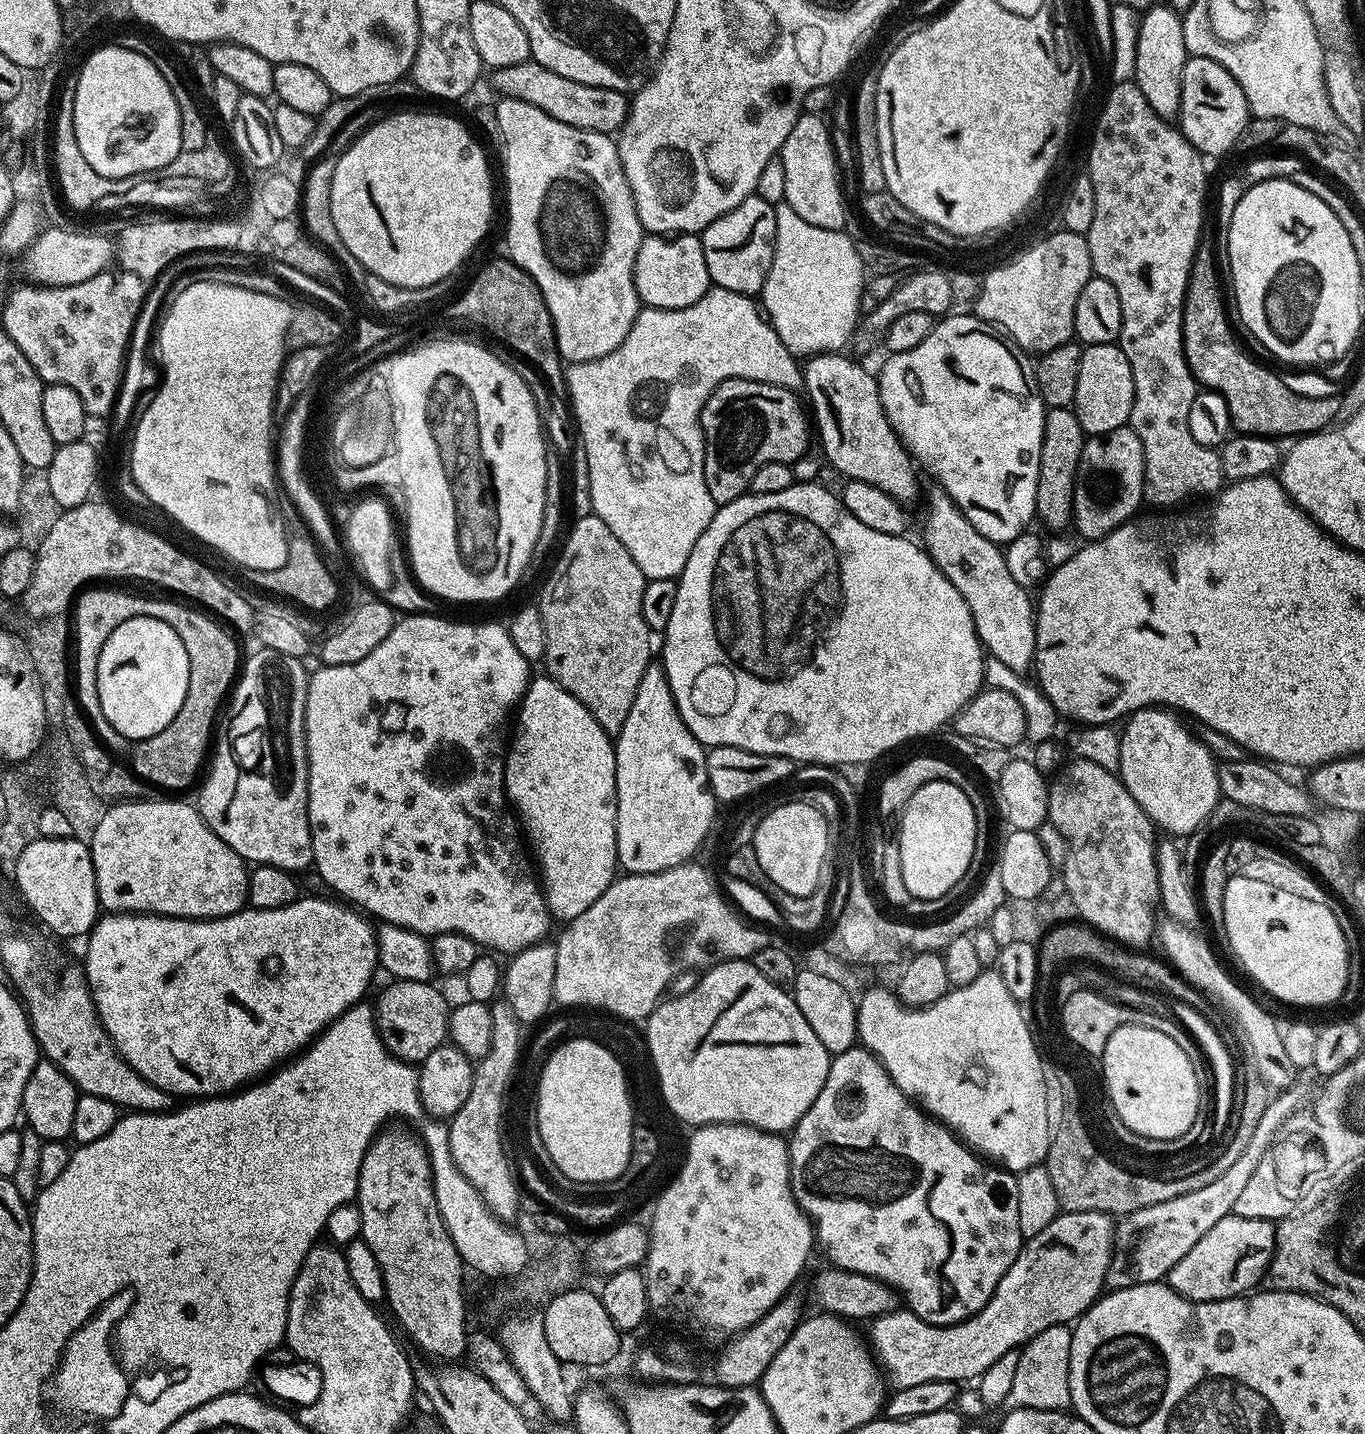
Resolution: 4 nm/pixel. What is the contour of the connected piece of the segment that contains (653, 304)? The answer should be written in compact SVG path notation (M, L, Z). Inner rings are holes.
M681 234L675 238L645 235L642 246L638 246L638 258L634 258L632 277L641 305L649 308L685 308L698 302L712 284L706 270L706 254L696 234Z

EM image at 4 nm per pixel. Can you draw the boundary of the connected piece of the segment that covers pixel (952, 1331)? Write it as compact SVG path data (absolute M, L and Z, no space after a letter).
M1061 1211L1059 1216L1054 1218L1054 1222L1050 1222L1050 1226L1046 1226L1046 1230L1042 1230L1036 1236L1027 1237L1026 1243L1021 1247L1018 1258L1014 1258L1014 1262L1010 1266L1010 1270L1006 1270L1006 1274L1002 1274L1002 1282L998 1282L998 1286L994 1290L994 1294L990 1298L990 1302L986 1302L986 1306L982 1306L982 1310L978 1310L978 1314L974 1314L970 1318L966 1318L957 1324L931 1324L922 1318L918 1318L918 1314L907 1310L897 1310L887 1312L881 1316L877 1316L871 1321L872 1340L870 1336L870 1347L882 1369L883 1375L886 1377L887 1383L893 1389L906 1388L910 1386L921 1385L922 1382L938 1382L939 1380L951 1380L962 1382L962 1380L979 1381L980 1375L986 1370L990 1370L990 1365L998 1362L998 1358L1002 1358L1002 1354L1007 1352L1015 1352L1024 1347L1028 1341L1033 1340L1038 1334L1042 1334L1042 1330L1050 1330L1050 1326L1058 1326L1059 1324L1071 1325L1073 1322L1083 1316L1091 1304L1095 1304L1098 1297L1105 1291L1105 1280L1108 1274L1108 1268L1111 1266L1113 1254L1113 1235L1114 1220L1107 1212L1066 1212Z

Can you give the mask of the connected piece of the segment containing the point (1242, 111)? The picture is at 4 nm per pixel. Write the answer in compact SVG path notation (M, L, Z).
M1189 55L1182 70L1182 102L1178 117L1178 127L1184 137L1201 154L1220 158L1223 152L1235 149L1249 119L1246 94L1242 94L1242 86L1238 86L1234 74L1210 58Z

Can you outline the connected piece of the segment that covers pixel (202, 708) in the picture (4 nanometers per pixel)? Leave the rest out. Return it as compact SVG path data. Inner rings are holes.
M192 606L192 648L188 648L188 652L192 652L192 692L186 690L186 702L180 704L174 722L170 722L166 730L145 740L127 740L125 736L118 734L118 730L110 726L106 714L102 714L98 692L88 692L88 688L84 688L84 700L79 705L97 737L113 753L124 752L123 759L141 780L157 789L184 788L187 784L197 783L214 740L214 729L217 727L216 711L219 710L220 703L221 708L225 703L242 664L242 655L240 656L239 650L236 649L235 638L237 639L219 619L213 618L199 607Z

